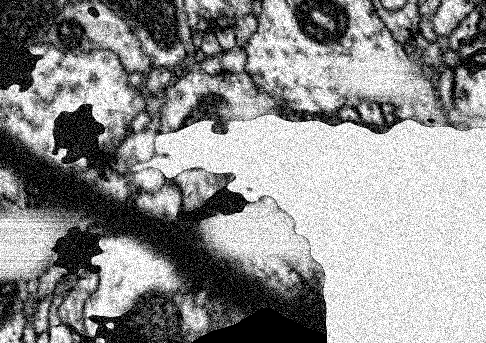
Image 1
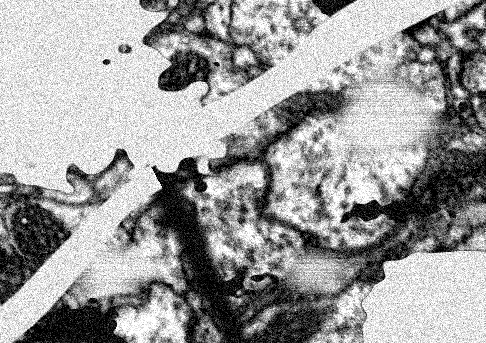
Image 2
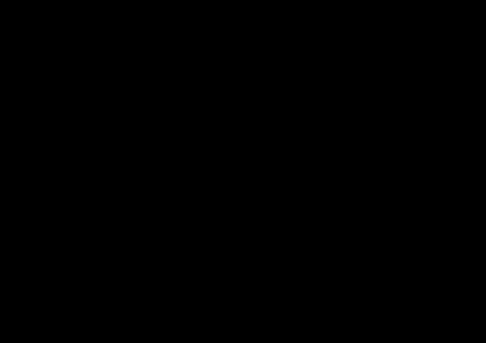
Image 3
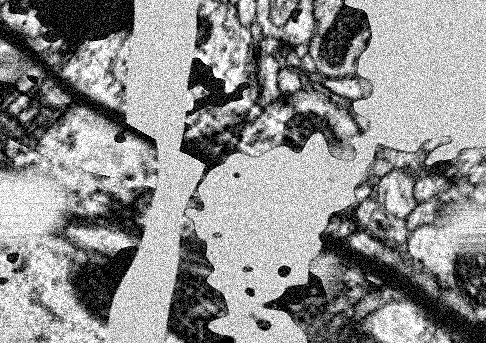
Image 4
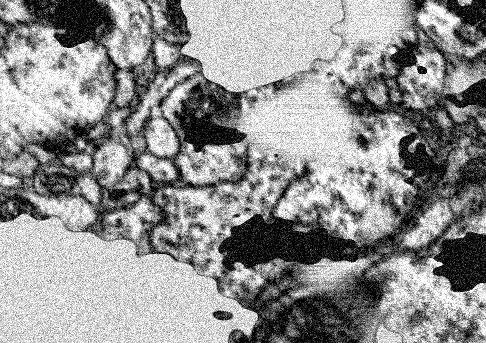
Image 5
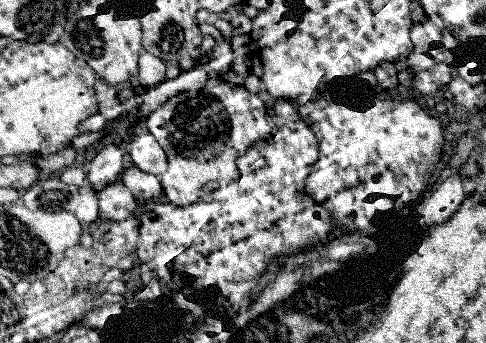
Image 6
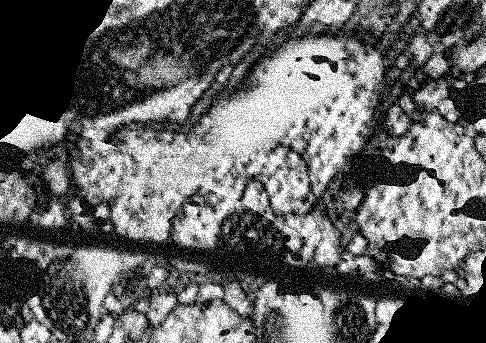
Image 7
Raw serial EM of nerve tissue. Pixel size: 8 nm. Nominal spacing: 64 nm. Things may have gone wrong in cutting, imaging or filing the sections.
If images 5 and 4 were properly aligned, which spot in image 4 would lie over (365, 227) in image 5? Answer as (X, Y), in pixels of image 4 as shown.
(74, 194)

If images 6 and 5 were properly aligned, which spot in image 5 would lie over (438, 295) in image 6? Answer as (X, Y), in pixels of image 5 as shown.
(427, 311)

